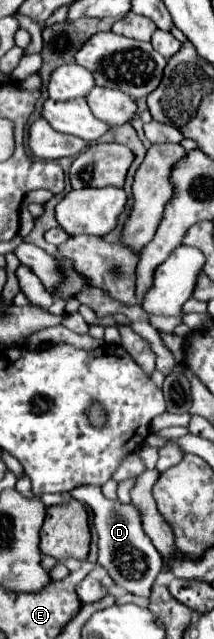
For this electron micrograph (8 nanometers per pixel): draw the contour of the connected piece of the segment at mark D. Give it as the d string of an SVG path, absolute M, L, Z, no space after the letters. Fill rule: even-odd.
M91 485L73 489L71 495L73 495L73 499L87 503L95 513L95 529L99 535L97 563L101 567L105 567L109 577L117 585L121 585L125 591L129 591L133 595L149 597L151 585L153 585L157 573L161 571L163 557L159 555L159 551L153 547L151 539L143 531L139 507L133 503L121 503L119 499L111 501L101 493L101 487L91 487Z

